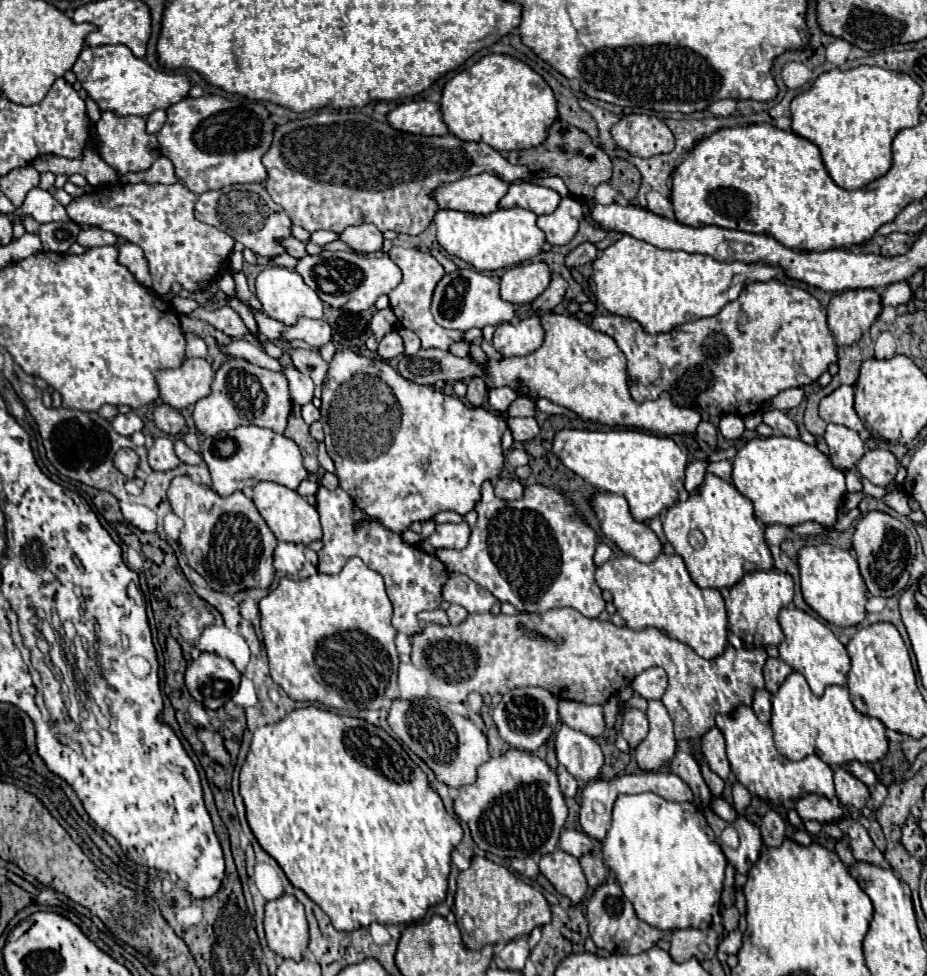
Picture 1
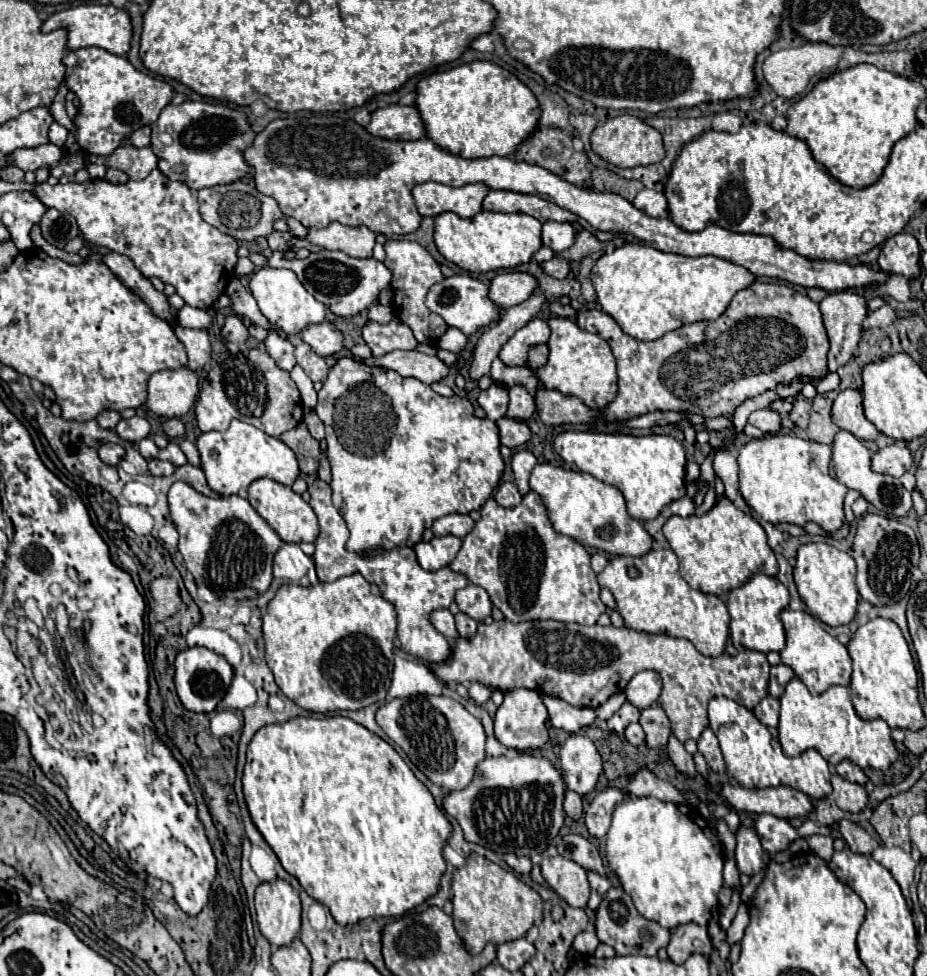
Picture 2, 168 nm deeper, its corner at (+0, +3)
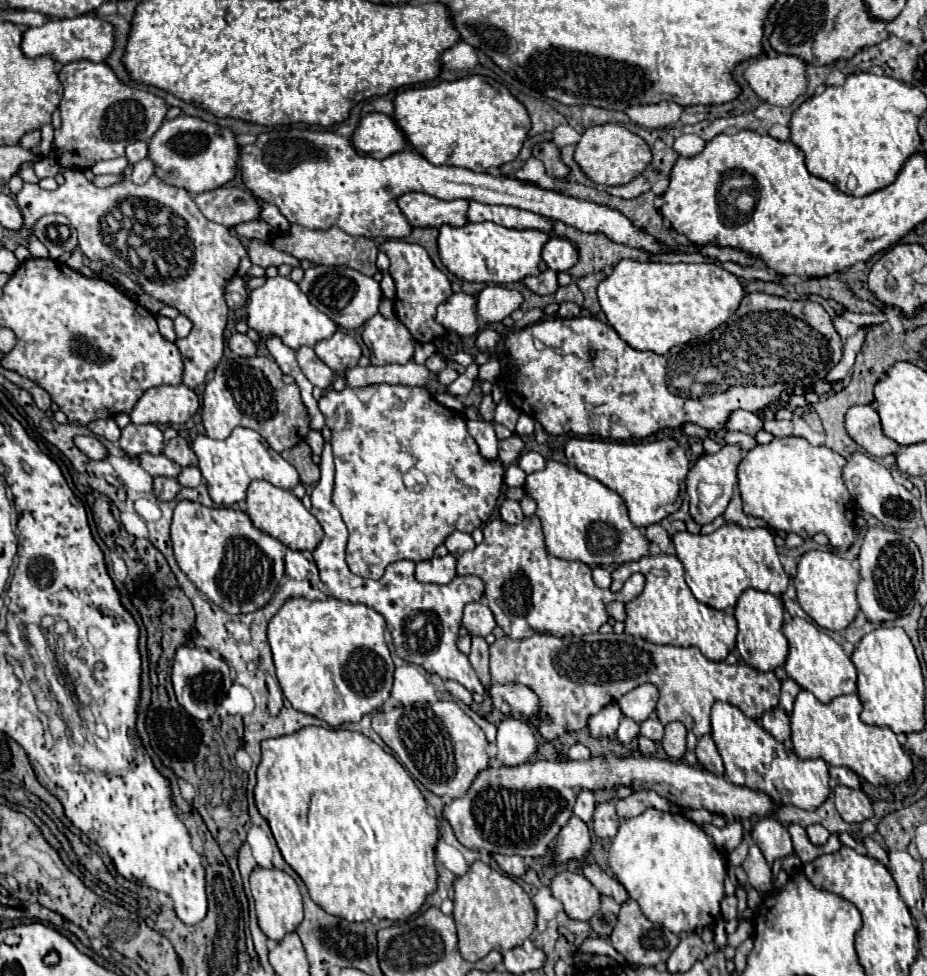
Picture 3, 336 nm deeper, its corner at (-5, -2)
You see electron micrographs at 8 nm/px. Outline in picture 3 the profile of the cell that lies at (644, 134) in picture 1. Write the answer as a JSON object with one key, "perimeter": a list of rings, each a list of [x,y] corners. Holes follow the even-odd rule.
{"perimeter":[[[601,124],[601,126],[587,128],[583,132],[575,150],[575,160],[593,182],[605,184],[605,186],[621,186],[631,182],[635,176],[639,176],[653,160],[653,154],[649,144],[641,136],[627,130],[623,124]],[[591,152],[599,160],[591,160]]]}

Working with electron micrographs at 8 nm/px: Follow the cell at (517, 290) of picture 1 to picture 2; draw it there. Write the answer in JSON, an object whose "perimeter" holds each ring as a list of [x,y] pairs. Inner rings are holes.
{"perimeter":[[[498,273],[490,281],[490,301],[500,309],[508,309],[526,301],[536,289],[536,279],[528,273]]]}

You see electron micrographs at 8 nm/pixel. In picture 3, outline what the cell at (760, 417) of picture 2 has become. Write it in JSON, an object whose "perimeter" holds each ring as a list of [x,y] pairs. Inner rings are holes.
{"perimeter":[[[737,410],[729,418],[729,428],[727,430],[737,430],[737,432],[745,432],[745,434],[755,436],[759,430],[763,430],[763,420],[753,412]]]}

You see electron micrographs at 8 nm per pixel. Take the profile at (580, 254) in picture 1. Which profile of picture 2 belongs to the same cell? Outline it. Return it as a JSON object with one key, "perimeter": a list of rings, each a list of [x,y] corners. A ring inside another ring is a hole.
{"perimeter":[[[552,257],[550,261],[544,261],[544,263],[540,263],[540,267],[542,267],[542,271],[546,273],[546,275],[552,275],[554,279],[564,279],[566,275],[568,275],[568,271],[570,271],[570,263],[566,261],[566,259],[562,259],[562,257]]]}

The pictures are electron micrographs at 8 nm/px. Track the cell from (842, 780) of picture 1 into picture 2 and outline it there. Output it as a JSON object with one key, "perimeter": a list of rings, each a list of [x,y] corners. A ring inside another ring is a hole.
{"perimeter":[[[832,775],[832,787],[834,787],[834,801],[842,811],[860,813],[868,805],[868,795],[862,785],[850,783],[840,775]]]}

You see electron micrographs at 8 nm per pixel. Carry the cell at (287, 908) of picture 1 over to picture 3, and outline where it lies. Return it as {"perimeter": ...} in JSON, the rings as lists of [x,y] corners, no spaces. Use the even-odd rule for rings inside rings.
{"perimeter":[[[255,868],[251,872],[251,892],[255,898],[259,926],[267,934],[267,938],[281,942],[283,936],[287,936],[299,928],[299,924],[303,920],[303,902],[301,902],[299,886],[289,874],[277,870],[277,868],[271,868],[271,870]]]}

